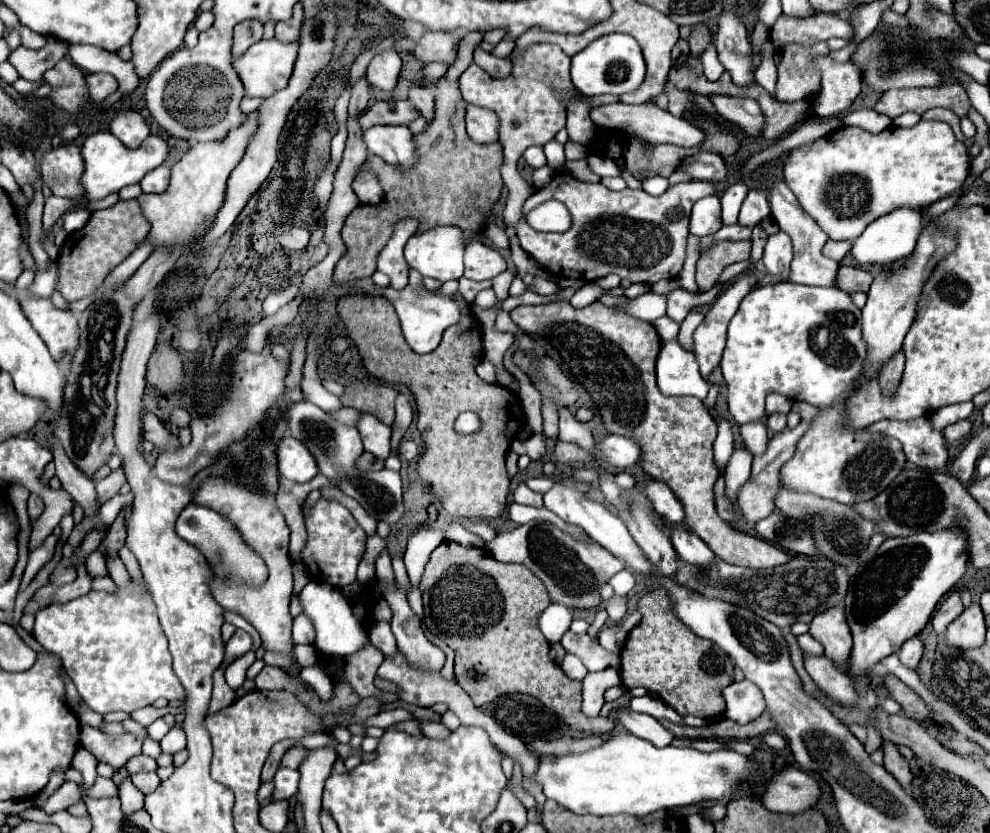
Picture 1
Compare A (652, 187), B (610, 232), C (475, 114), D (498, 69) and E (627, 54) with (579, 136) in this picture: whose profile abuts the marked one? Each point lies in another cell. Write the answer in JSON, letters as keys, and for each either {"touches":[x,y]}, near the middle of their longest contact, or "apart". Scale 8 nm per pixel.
{"A":"apart","B":"apart","C":"apart","D":"apart","E":{"touches":[600,95]}}

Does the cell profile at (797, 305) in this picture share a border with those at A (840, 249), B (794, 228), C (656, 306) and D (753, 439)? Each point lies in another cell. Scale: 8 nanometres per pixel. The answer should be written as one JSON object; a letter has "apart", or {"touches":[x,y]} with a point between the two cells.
{"A":"apart","B":{"touches":[810,285]},"C":"apart","D":{"touches":[752,421]}}

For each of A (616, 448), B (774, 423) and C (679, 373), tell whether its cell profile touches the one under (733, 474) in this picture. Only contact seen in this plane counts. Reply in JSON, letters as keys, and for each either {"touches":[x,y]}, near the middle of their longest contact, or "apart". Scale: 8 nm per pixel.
{"A":"apart","B":"apart","C":"apart"}

